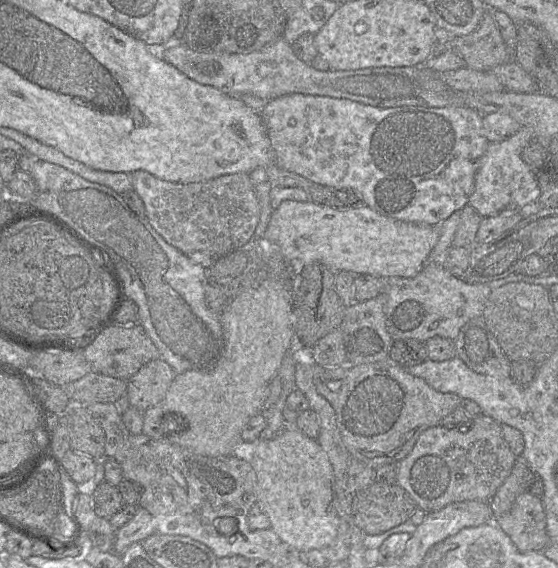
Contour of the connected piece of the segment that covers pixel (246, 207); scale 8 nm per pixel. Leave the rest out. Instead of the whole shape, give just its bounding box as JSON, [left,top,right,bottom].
[127,170,260,268]

